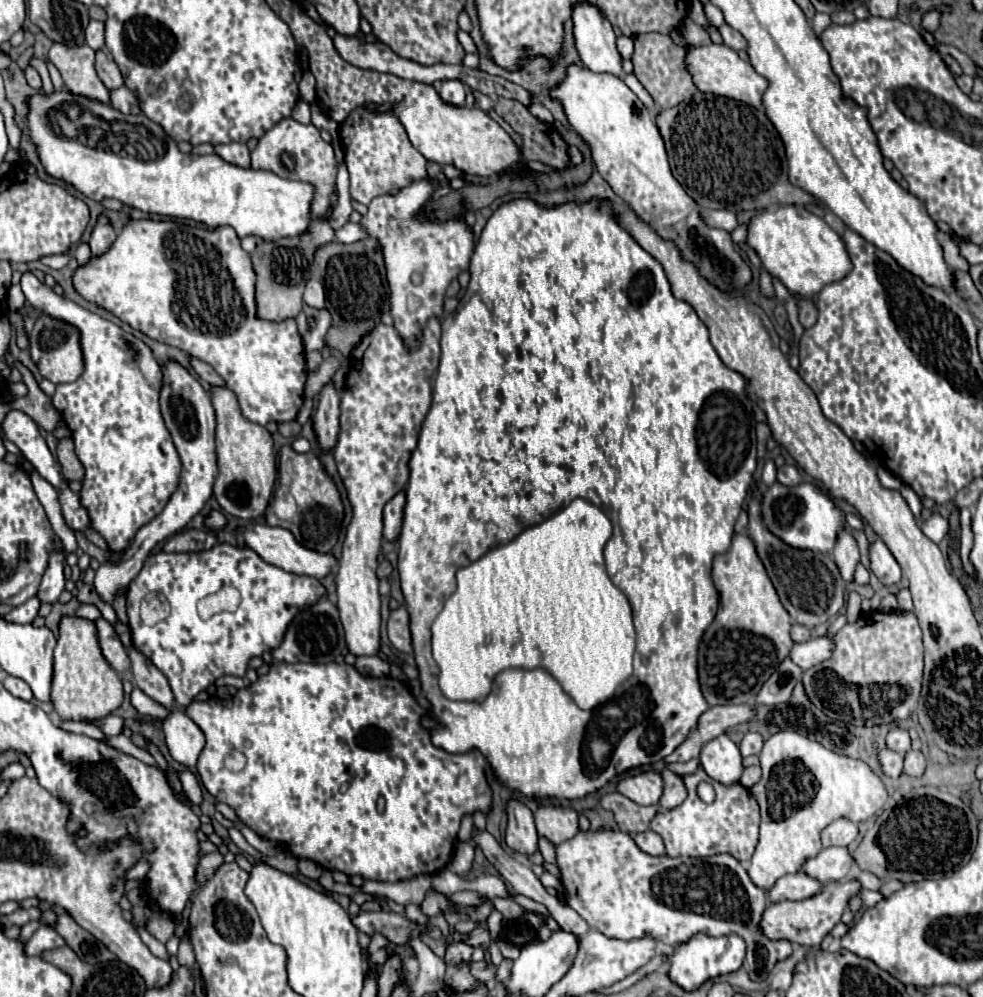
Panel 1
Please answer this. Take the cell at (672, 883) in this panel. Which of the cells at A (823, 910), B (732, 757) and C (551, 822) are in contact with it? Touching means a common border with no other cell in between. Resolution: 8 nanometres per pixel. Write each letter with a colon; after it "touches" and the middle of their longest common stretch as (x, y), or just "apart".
A: touches (768, 936)
B: apart
C: touches (567, 838)

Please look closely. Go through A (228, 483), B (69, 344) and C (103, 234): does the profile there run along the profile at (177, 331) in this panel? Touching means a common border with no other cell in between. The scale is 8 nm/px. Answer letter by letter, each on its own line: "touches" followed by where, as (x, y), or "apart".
A: touches (240, 408)
B: apart
C: touches (107, 249)

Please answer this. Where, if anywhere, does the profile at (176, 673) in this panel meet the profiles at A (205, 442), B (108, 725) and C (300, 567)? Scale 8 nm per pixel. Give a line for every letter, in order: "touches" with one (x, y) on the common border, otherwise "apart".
A: touches (140, 570)
B: apart
C: touches (279, 566)

